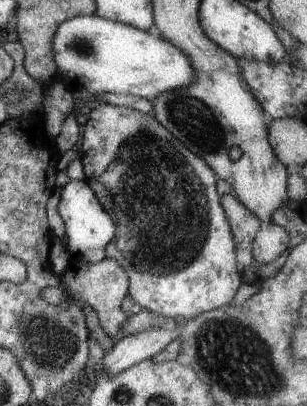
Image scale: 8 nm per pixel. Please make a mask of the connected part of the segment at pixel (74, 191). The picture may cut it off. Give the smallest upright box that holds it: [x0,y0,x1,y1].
[58,180,115,263]

